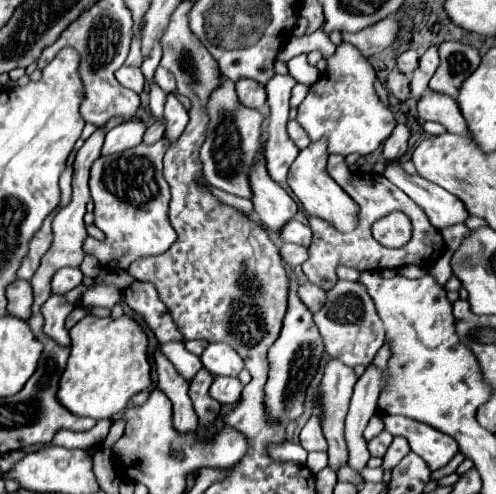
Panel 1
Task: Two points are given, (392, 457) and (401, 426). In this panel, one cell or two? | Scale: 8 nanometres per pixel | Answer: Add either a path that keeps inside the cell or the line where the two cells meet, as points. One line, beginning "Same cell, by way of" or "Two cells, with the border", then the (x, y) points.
Two cells, with the border (393, 437), (399, 436), (406, 438), (408, 444), (410, 445), (411, 451)

